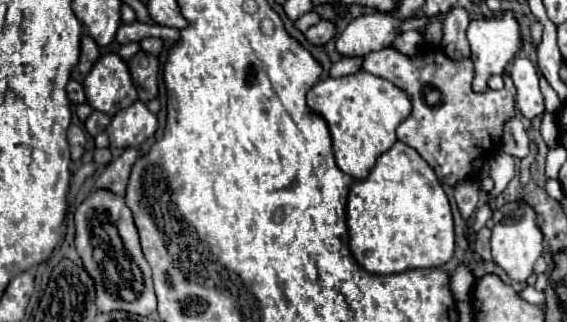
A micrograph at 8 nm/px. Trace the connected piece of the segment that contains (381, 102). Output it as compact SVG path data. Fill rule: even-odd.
M365 70L317 82L307 92L307 104L327 120L337 166L355 180L363 180L375 160L397 142L395 130L411 114L409 96L401 88Z

